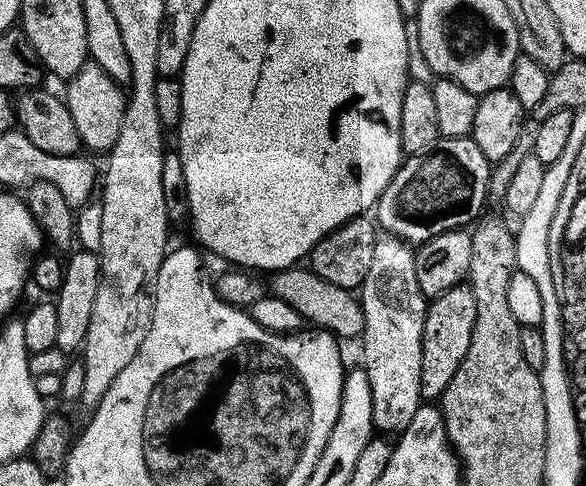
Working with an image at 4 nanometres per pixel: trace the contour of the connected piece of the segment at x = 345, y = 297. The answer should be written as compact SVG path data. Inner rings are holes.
M295 264L289 270L273 271L267 279L267 291L275 298L282 299L307 323L310 322L319 331L332 334L339 340L345 338L361 339L362 329L364 328L364 312L362 303L357 293L340 288L336 284L328 284L320 276L316 276L314 271L303 268Z

